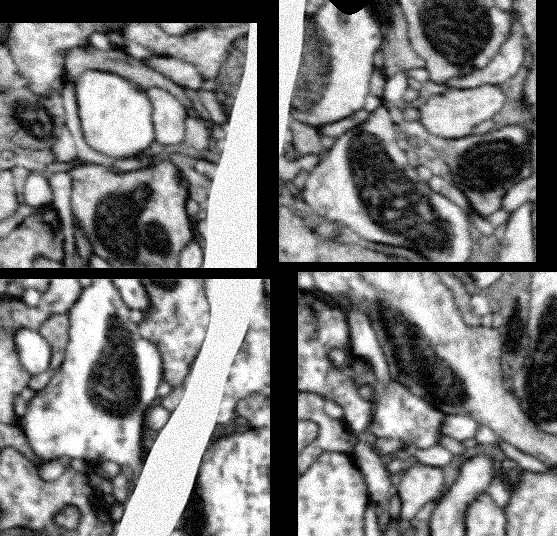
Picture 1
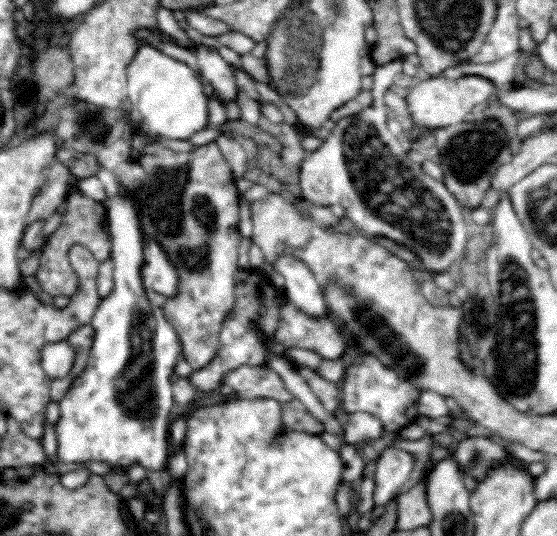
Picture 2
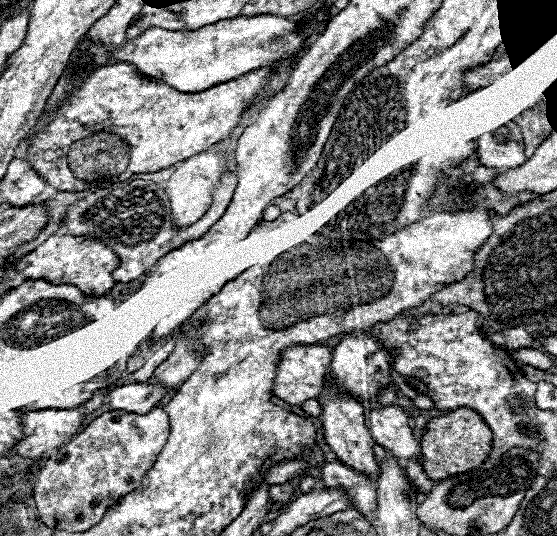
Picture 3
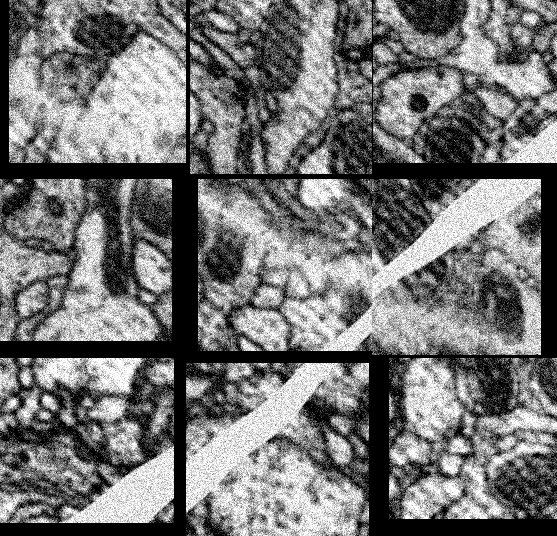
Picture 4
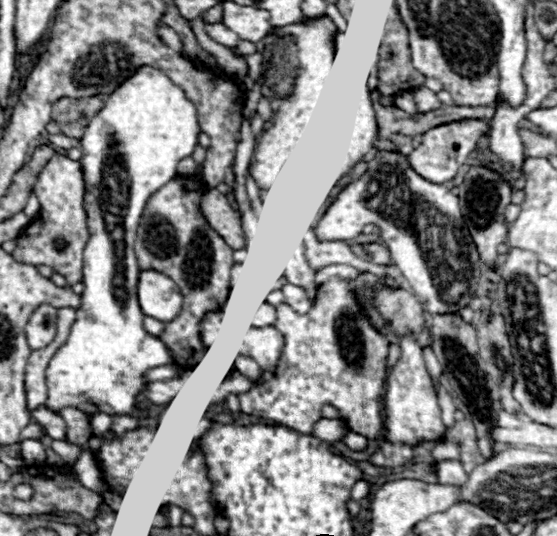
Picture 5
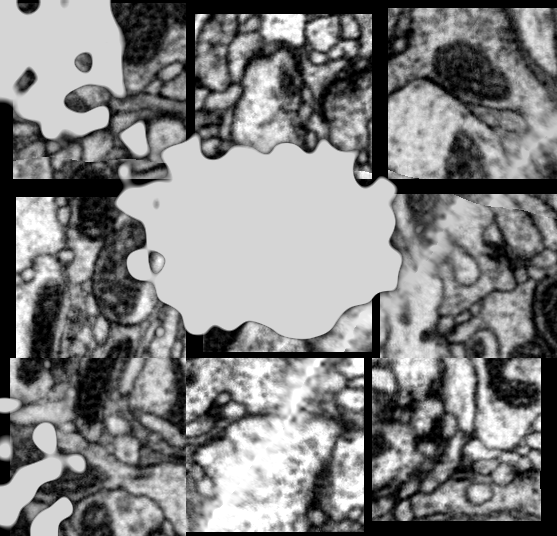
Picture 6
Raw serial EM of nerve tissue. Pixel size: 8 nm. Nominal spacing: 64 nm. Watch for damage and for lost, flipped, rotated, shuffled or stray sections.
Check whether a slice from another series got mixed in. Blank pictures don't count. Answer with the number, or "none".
3

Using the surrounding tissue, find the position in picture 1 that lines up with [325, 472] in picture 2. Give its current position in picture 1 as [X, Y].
[351, 492]

